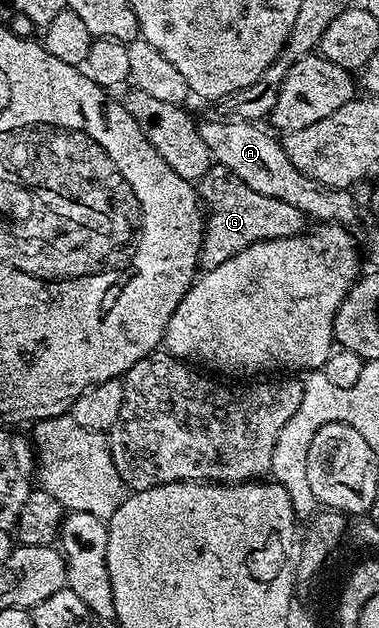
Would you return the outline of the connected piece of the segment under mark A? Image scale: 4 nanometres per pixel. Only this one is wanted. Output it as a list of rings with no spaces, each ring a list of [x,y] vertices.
[[[232,120],[233,122],[204,122],[199,125],[199,136],[207,144],[207,152],[214,163],[239,176],[247,188],[255,188],[263,196],[275,196],[275,200],[287,200],[295,204],[299,212],[310,219],[318,218],[321,224],[338,224],[354,228],[361,222],[361,214],[353,207],[353,190],[349,188],[323,188],[314,178],[308,178],[295,168],[287,156],[284,145],[272,138],[274,135],[253,120]]]

